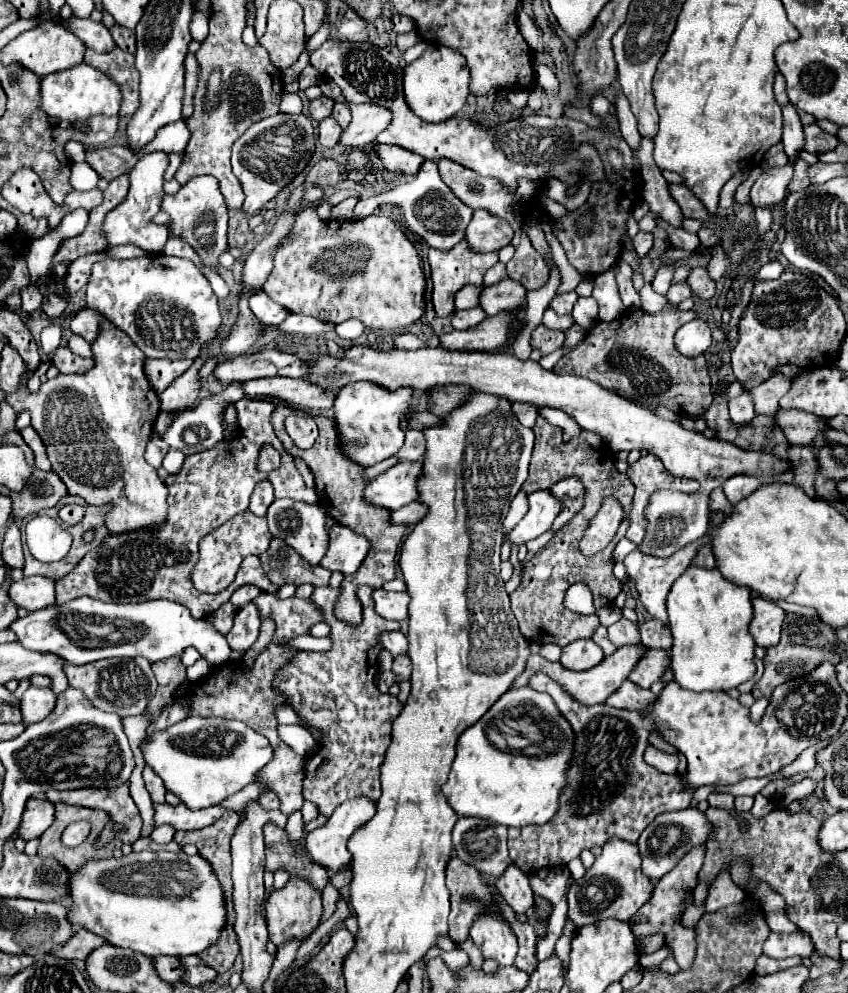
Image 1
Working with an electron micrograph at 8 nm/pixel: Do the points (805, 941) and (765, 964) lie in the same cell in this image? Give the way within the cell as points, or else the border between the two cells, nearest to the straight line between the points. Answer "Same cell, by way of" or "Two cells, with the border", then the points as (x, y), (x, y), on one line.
Two cells, with the border (763, 954), (769, 957), (773, 957), (773, 959), (786, 959), (796, 956), (802, 958)

